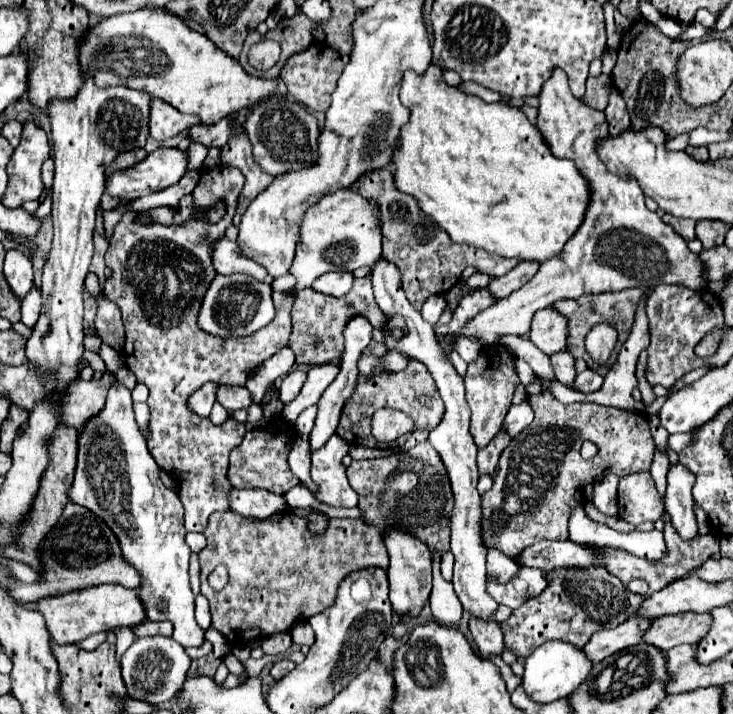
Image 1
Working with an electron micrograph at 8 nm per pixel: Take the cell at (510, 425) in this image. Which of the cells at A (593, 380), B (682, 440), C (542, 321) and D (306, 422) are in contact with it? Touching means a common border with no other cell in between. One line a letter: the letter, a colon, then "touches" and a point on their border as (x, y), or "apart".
A: apart
B: apart
C: apart
D: apart

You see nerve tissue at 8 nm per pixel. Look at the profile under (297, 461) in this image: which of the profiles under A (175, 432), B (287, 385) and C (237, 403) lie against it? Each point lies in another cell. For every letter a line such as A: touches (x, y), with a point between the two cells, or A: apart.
A: apart
B: apart
C: apart

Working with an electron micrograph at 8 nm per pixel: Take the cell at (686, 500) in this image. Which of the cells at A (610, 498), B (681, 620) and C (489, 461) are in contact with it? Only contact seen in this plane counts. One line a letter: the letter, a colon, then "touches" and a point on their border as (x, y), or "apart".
A: apart
B: apart
C: apart

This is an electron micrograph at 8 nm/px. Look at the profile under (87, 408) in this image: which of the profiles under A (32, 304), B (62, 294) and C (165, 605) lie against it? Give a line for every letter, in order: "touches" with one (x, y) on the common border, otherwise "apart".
A: apart
B: touches (70, 382)
C: touches (101, 410)

